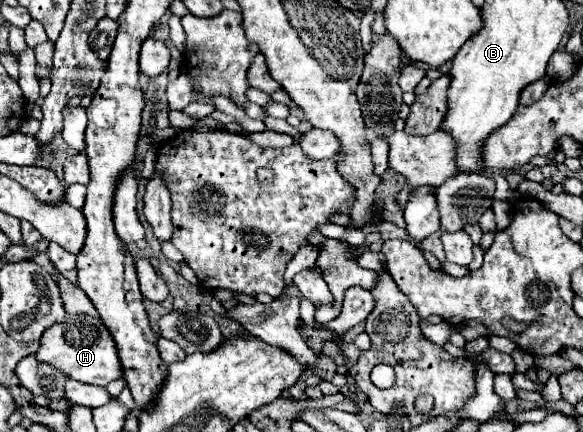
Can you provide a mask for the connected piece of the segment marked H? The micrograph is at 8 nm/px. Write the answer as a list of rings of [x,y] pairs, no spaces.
[[[68,315],[62,323],[56,323],[48,331],[44,331],[44,335],[40,337],[40,349],[36,357],[42,363],[52,363],[70,379],[82,383],[106,387],[110,381],[120,379],[124,375],[116,341],[108,327],[104,327],[100,317],[92,319],[90,315]]]

